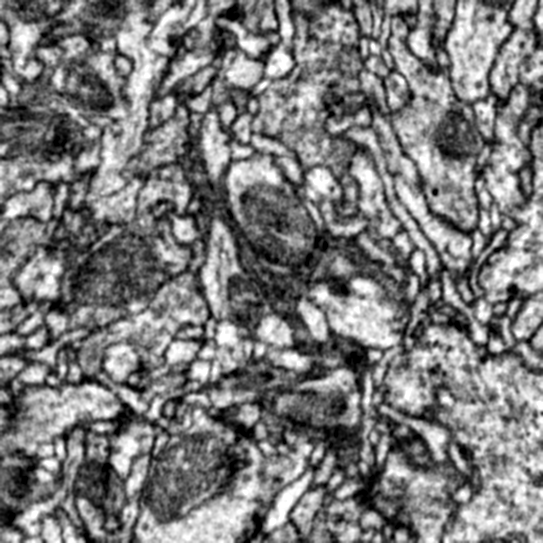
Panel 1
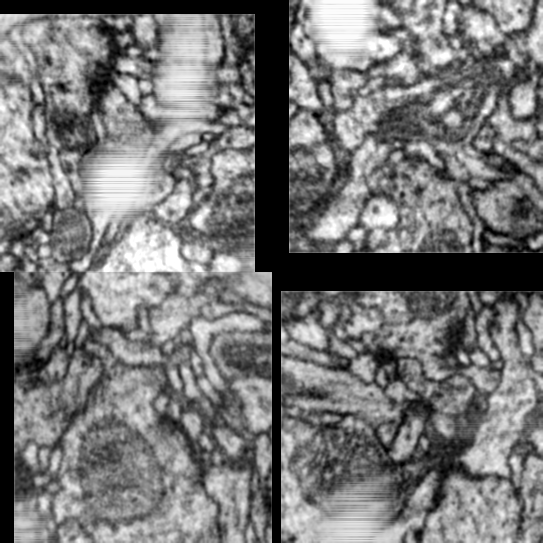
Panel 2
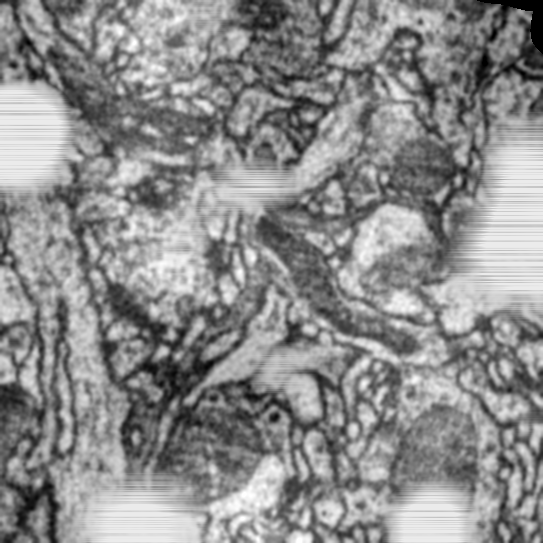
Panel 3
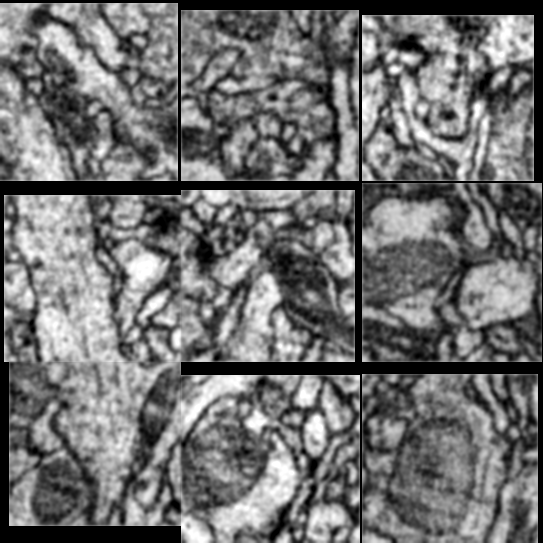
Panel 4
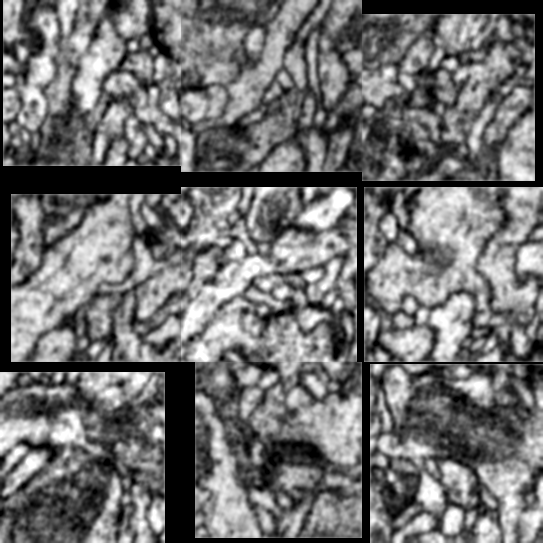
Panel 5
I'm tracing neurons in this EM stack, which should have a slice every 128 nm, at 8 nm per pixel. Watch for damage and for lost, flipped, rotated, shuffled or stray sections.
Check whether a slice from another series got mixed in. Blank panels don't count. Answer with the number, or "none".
none

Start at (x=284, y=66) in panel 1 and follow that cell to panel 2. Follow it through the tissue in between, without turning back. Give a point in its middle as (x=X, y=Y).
(x=215, y=43)

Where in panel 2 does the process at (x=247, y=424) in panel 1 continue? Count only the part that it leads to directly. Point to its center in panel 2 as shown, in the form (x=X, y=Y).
(x=261, y=398)

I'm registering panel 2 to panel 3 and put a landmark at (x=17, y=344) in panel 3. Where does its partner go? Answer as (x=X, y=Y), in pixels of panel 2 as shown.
(x=542, y=369)

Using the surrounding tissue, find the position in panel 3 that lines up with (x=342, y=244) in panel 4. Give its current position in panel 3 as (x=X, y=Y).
(x=349, y=235)

